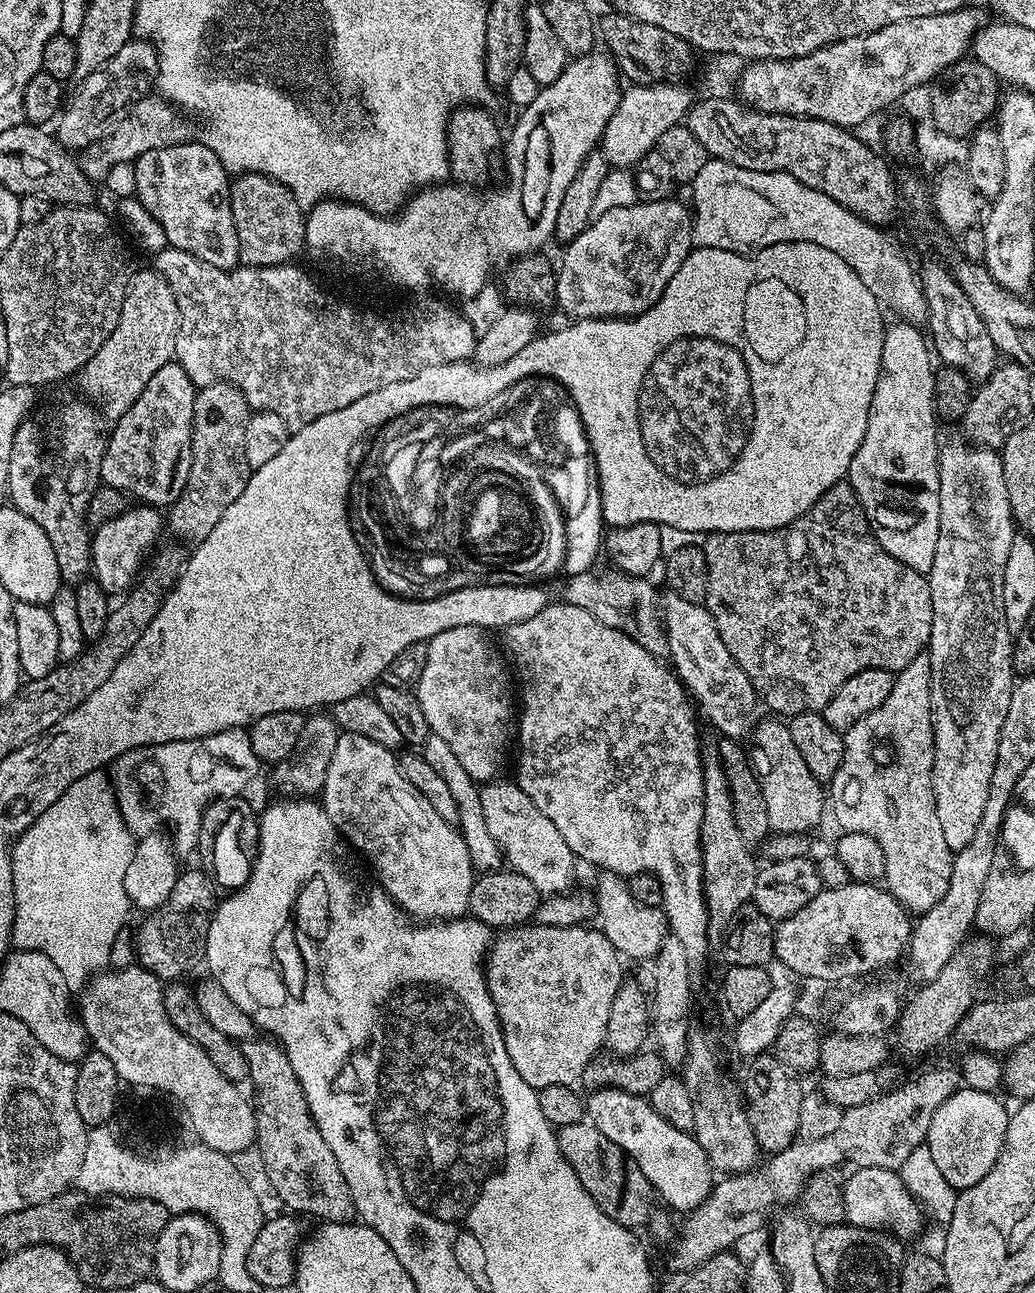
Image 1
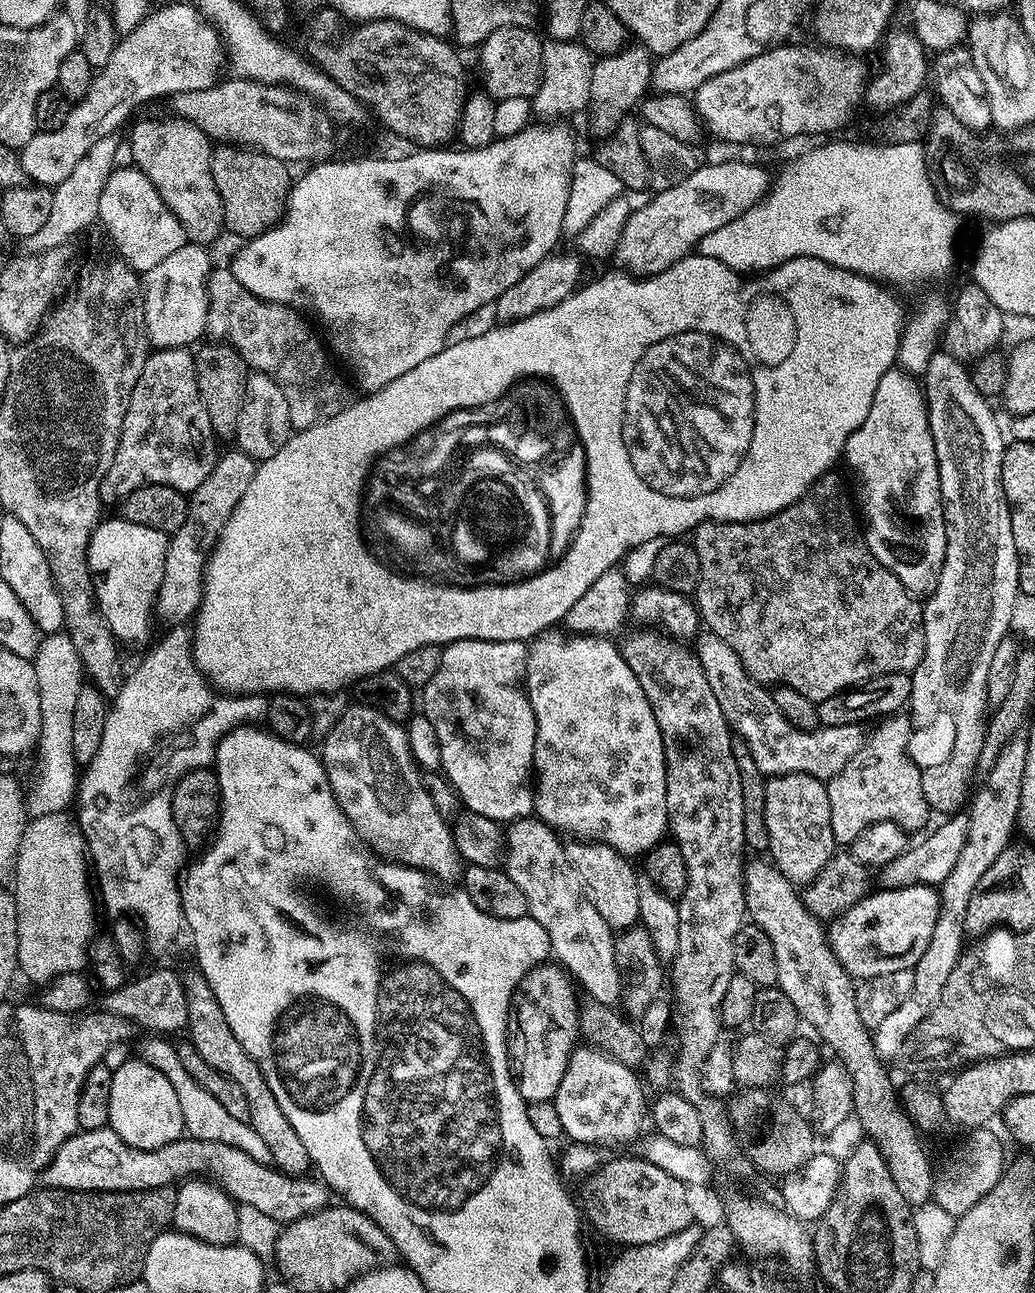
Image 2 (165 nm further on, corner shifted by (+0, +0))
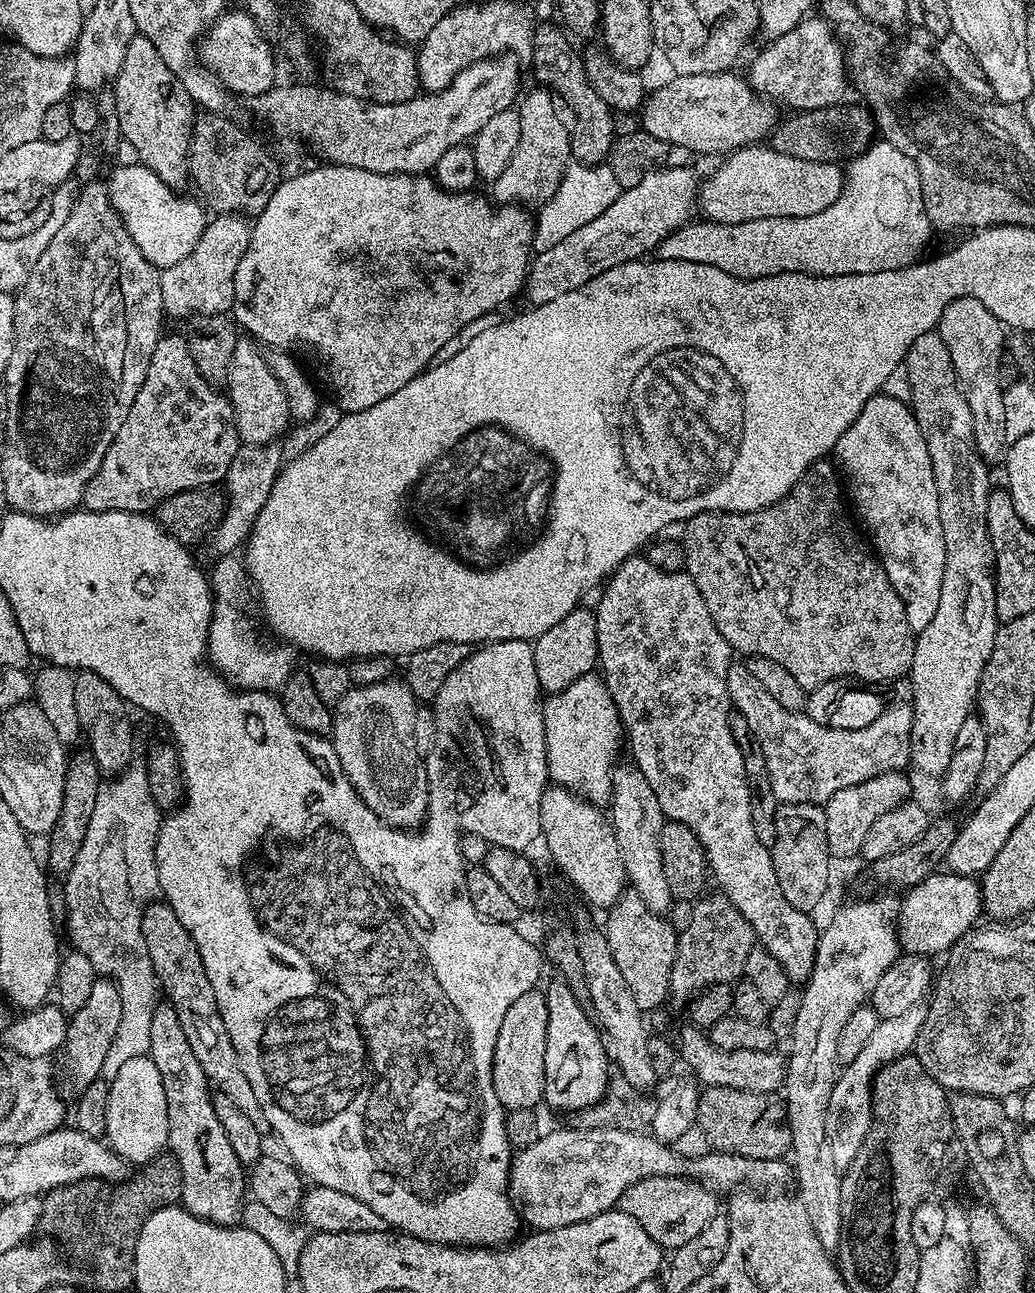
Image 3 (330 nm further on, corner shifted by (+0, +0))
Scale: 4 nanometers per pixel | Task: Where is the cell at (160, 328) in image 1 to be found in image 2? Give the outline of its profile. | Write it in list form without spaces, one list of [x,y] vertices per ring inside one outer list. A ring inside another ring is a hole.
[[[186,242],[174,250],[154,270],[143,273],[144,331],[153,349],[188,348],[205,335],[208,325],[208,277],[214,263],[208,257],[209,249],[202,244]]]

